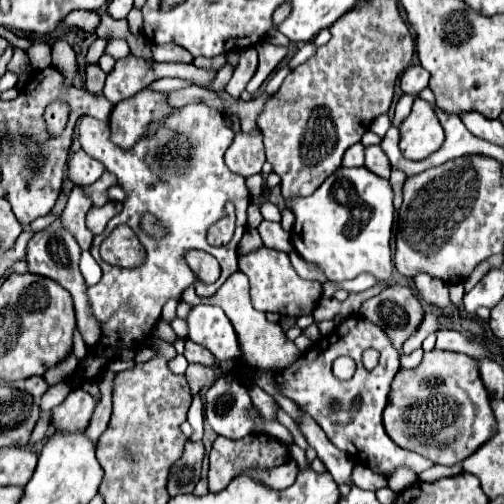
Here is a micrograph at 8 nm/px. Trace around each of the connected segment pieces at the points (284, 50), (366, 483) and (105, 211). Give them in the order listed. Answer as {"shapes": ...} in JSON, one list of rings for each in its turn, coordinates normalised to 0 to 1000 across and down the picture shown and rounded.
{"shapes":[[[[508,85],[508,101],[516,109],[516,129],[512,129],[512,141],[504,145],[504,153],[496,157],[488,181],[492,185],[504,185],[512,181],[512,173],[528,161],[528,153],[552,133],[552,125],[571,109],[571,93],[560,93],[560,89],[540,89],[540,85]]],[[[706,923],[702,927],[702,958],[710,966],[738,970],[738,974],[748,974],[770,964],[766,946],[746,942],[742,935],[734,935],[734,927],[722,927],[722,923]]],[[[214,399],[210,407],[202,411],[183,411],[183,462],[194,466],[206,458],[210,442],[242,415],[242,403],[230,403],[230,399]]]]}

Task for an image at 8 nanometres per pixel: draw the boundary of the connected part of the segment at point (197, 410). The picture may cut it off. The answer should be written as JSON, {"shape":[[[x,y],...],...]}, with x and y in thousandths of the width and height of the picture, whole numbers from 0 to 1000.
{"shape":[[[395,782],[383,786],[379,806],[373,815],[371,835],[385,849],[379,875],[397,875],[405,859],[405,804]]]}

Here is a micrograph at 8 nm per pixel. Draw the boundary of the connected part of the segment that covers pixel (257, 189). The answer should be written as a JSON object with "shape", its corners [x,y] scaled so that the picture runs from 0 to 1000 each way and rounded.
{"shape":[[[508,345],[488,355],[488,367],[498,389],[512,389],[522,379],[526,359],[516,345]]]}

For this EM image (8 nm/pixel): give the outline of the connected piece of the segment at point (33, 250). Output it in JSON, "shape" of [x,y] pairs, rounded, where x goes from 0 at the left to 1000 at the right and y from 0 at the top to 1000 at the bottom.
{"shape":[[[115,427],[91,454],[67,462],[67,470],[56,478],[56,502],[52,502],[52,522],[56,522],[56,538],[71,542],[71,546],[87,546],[99,550],[107,558],[115,558],[127,573],[139,577],[143,593],[147,593],[147,609],[151,609],[151,629],[155,629],[155,657],[163,661],[163,673],[171,681],[171,688],[187,688],[198,673],[198,641],[190,641],[179,601],[175,601],[175,585],[171,585],[171,558],[155,534],[155,514],[159,514],[159,490],[147,474],[147,466],[139,458],[131,458],[123,450],[123,431]]]}

